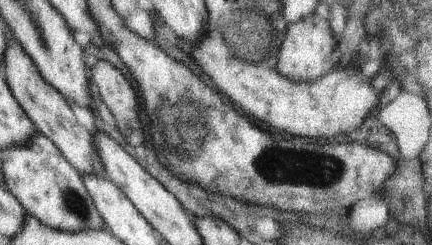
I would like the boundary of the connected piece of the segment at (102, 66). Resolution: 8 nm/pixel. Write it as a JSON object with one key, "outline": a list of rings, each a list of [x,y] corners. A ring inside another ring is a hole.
{"outline":[[[100,59],[88,70],[90,86],[98,88],[100,101],[115,119],[121,136],[131,144],[144,145],[146,133],[140,122],[140,102],[138,93],[120,70],[109,61]]]}

